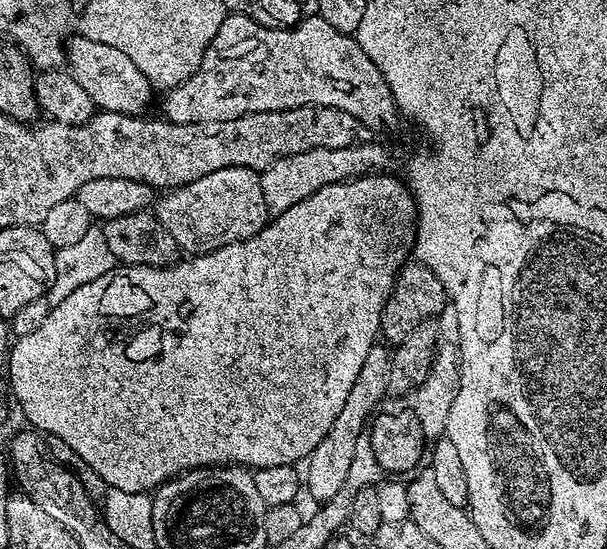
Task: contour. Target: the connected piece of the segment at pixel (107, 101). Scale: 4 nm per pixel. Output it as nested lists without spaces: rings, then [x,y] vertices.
[[[83,37],[71,40],[66,51],[66,67],[72,76],[90,93],[90,99],[100,111],[122,113],[123,115],[143,116],[144,111],[152,103],[154,85],[122,49],[114,49],[114,45],[102,45],[102,41],[94,41]]]

